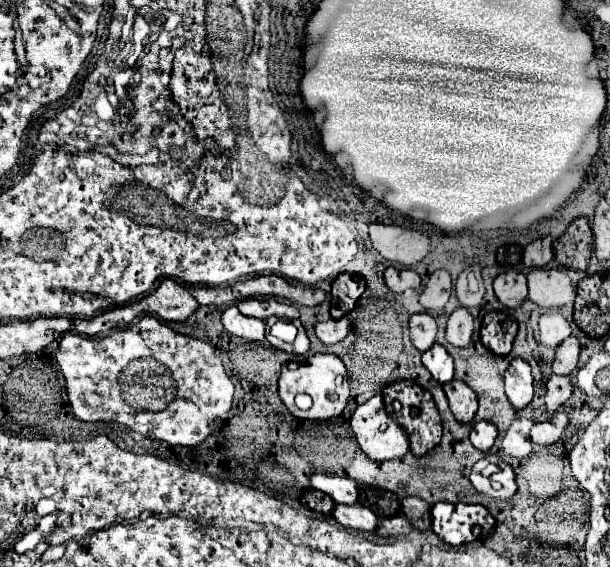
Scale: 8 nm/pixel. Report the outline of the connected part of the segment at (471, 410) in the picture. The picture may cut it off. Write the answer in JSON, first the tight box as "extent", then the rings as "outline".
{"extent":[443,380,477,422],"outline":[[[451,380],[443,384],[449,398],[449,408],[459,422],[471,422],[477,412],[477,394],[461,380]]]}

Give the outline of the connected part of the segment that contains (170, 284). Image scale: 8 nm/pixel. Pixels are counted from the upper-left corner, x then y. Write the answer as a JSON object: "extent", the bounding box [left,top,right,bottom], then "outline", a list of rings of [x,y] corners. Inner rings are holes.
{"extent":[161,278,197,322],"outline":[[[167,278],[161,282],[161,318],[183,322],[197,310],[197,300],[175,280]]]}

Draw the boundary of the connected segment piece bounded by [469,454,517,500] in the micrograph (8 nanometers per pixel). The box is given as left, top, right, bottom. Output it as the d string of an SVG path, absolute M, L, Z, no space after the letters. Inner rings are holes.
M487 454L487 458L479 460L479 462L473 466L469 480L471 480L471 484L475 486L477 492L483 492L483 494L493 496L493 498L503 498L503 500L507 500L507 498L515 496L515 492L517 492L513 468L511 468L507 462L499 460L497 456L489 456L489 454ZM489 462L499 464L499 470L497 470L491 478L483 478L483 476L481 476L481 470L483 470Z

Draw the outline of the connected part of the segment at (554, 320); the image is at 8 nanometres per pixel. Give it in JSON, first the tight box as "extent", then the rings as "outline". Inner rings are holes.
{"extent":[539,310,571,348],"outline":[[[549,310],[539,318],[539,330],[541,330],[541,342],[549,348],[557,348],[571,334],[569,322],[557,310]]]}

